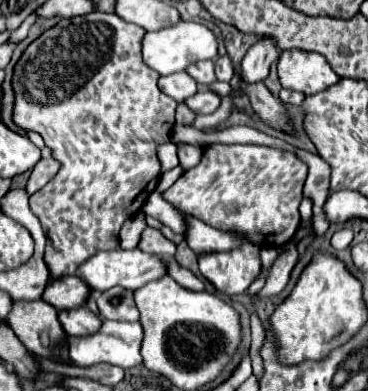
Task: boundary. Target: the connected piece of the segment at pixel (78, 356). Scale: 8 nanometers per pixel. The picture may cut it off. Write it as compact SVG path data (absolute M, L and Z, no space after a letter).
M104 321L102 329L96 335L88 335L88 337L68 337L68 345L70 345L70 361L74 365L94 365L94 363L110 363L110 365L118 365L122 369L128 367L136 367L142 363L142 355L140 355L140 343L142 343L142 333L144 329L140 327L140 323L124 323L124 321Z

